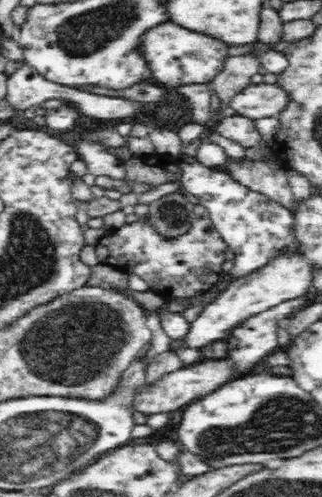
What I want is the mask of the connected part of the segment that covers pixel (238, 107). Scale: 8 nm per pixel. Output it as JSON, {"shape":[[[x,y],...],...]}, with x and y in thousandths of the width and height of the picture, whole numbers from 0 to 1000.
{"shape":[[[792,169],[724,197],[717,217],[736,231],[786,241],[866,235],[904,205],[901,185],[863,169]]]}

